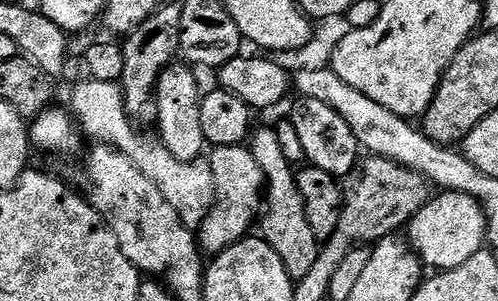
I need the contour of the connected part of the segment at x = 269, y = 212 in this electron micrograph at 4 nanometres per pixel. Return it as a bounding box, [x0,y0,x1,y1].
[249,127,321,283]

